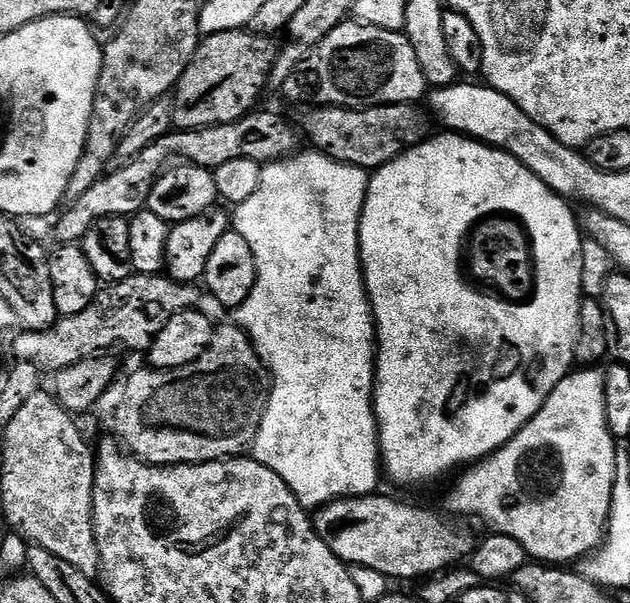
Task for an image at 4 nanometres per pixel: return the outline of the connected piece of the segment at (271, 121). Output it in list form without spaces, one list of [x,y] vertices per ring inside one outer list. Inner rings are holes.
[[[255,110],[231,124],[217,124],[207,128],[187,128],[185,130],[172,130],[164,138],[152,142],[152,146],[140,150],[140,154],[123,168],[107,171],[96,186],[91,186],[85,194],[80,194],[69,205],[66,213],[63,211],[58,222],[53,225],[52,236],[59,245],[77,245],[92,230],[100,218],[109,216],[135,216],[143,211],[148,202],[148,194],[152,186],[158,181],[164,169],[171,163],[170,155],[178,162],[195,164],[201,168],[215,170],[226,162],[237,159],[250,159],[252,162],[265,166],[273,164],[276,160],[284,160],[299,151],[299,129],[293,128],[278,112],[262,112]]]

